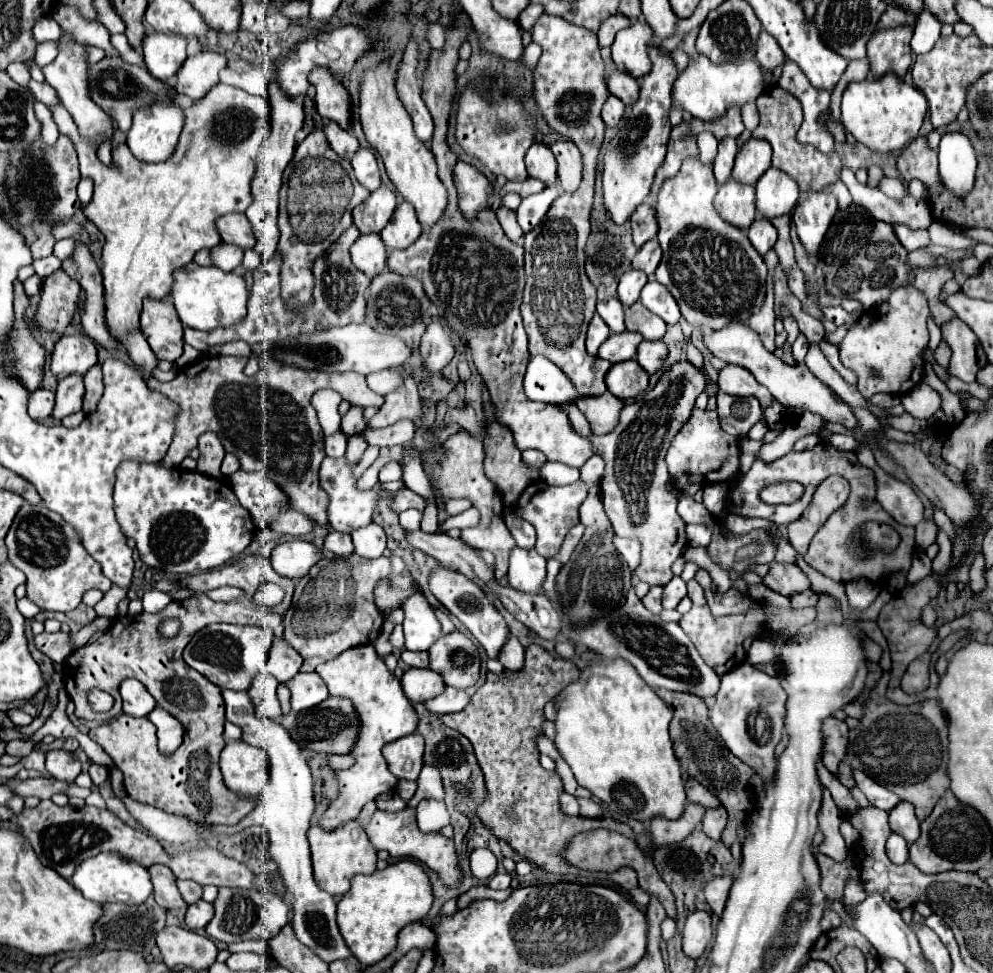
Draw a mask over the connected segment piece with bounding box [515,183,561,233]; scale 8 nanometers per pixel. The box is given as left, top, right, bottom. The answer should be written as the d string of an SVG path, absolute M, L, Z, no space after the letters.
M555 183L551 187L545 187L539 195L527 197L527 199L521 201L521 205L515 213L517 213L517 221L523 229L523 233L533 231L545 219L551 203L559 197L559 189L561 189L559 183Z

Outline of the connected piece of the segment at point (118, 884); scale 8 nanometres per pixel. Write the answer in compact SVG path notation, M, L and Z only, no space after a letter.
M99 853L97 857L83 861L75 869L71 883L83 893L85 899L95 901L95 903L141 905L153 893L153 883L149 879L149 871L135 861L127 861L125 857L119 857L119 853Z

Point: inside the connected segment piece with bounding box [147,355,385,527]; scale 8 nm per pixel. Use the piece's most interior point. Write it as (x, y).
(266, 421)

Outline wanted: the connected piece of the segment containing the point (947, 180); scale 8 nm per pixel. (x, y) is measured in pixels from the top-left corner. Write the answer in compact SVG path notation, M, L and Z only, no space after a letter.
M951 131L939 143L939 175L949 191L959 197L969 193L975 181L977 155L971 139L961 131Z

